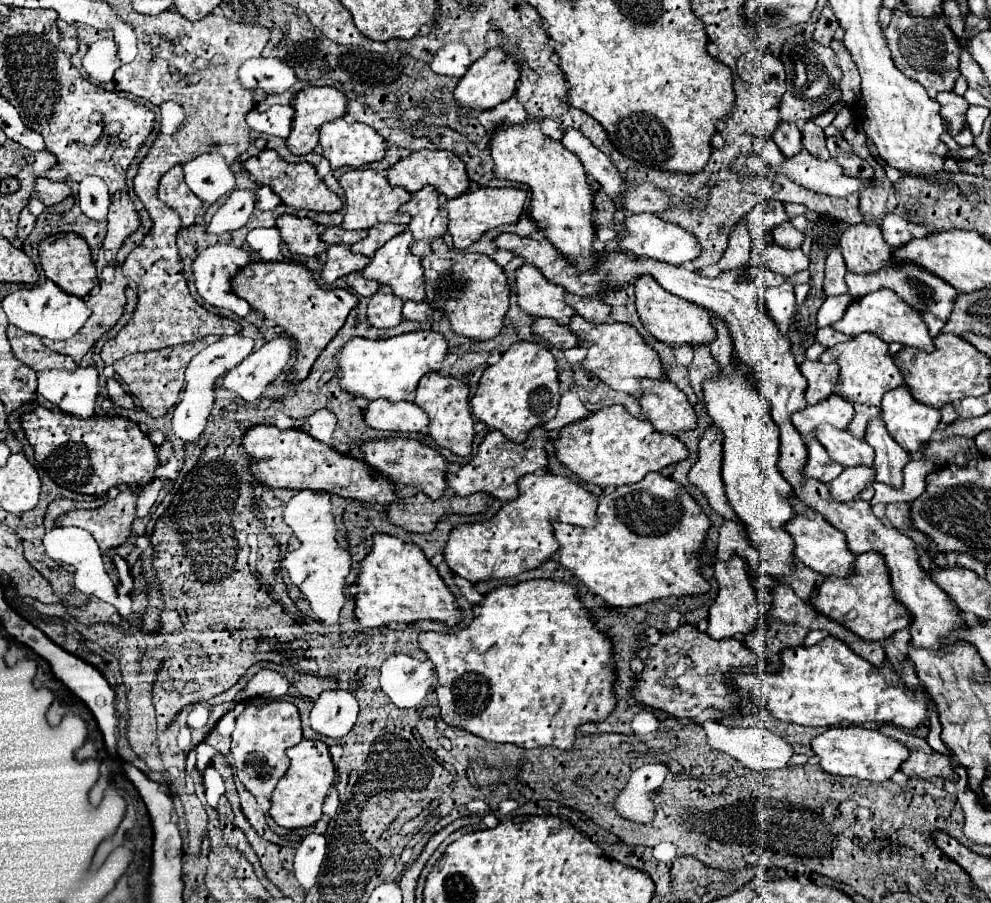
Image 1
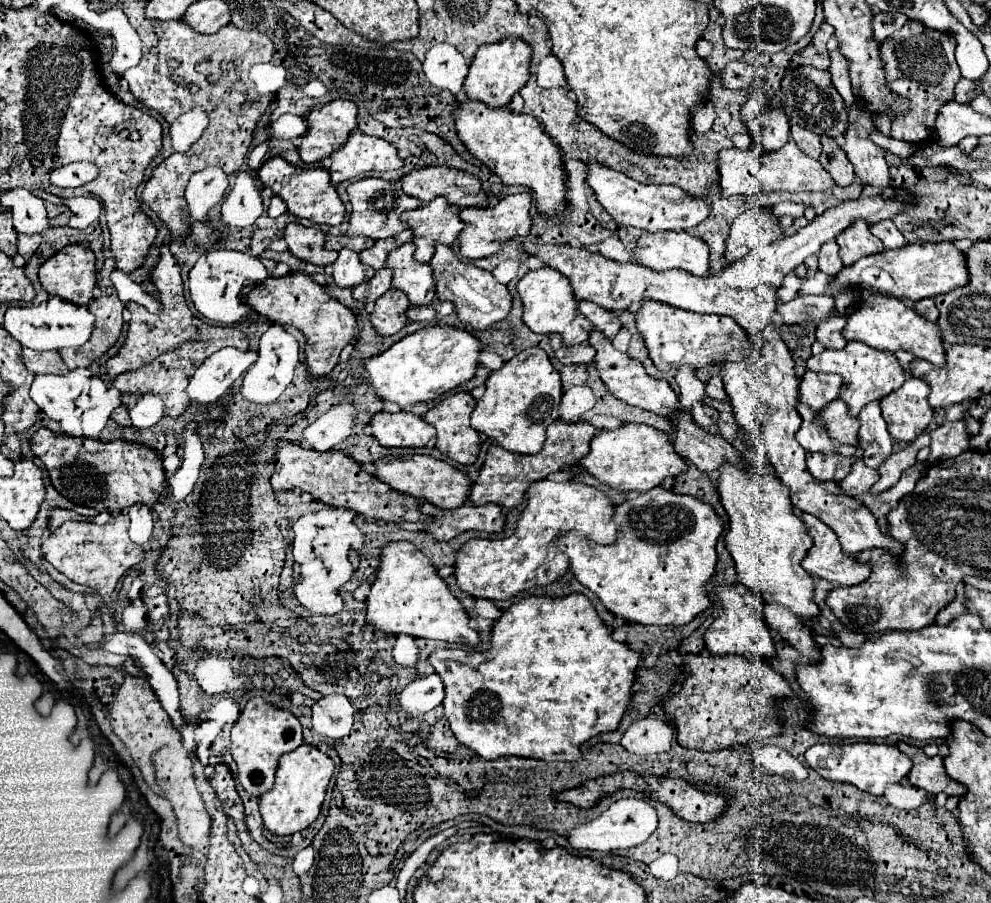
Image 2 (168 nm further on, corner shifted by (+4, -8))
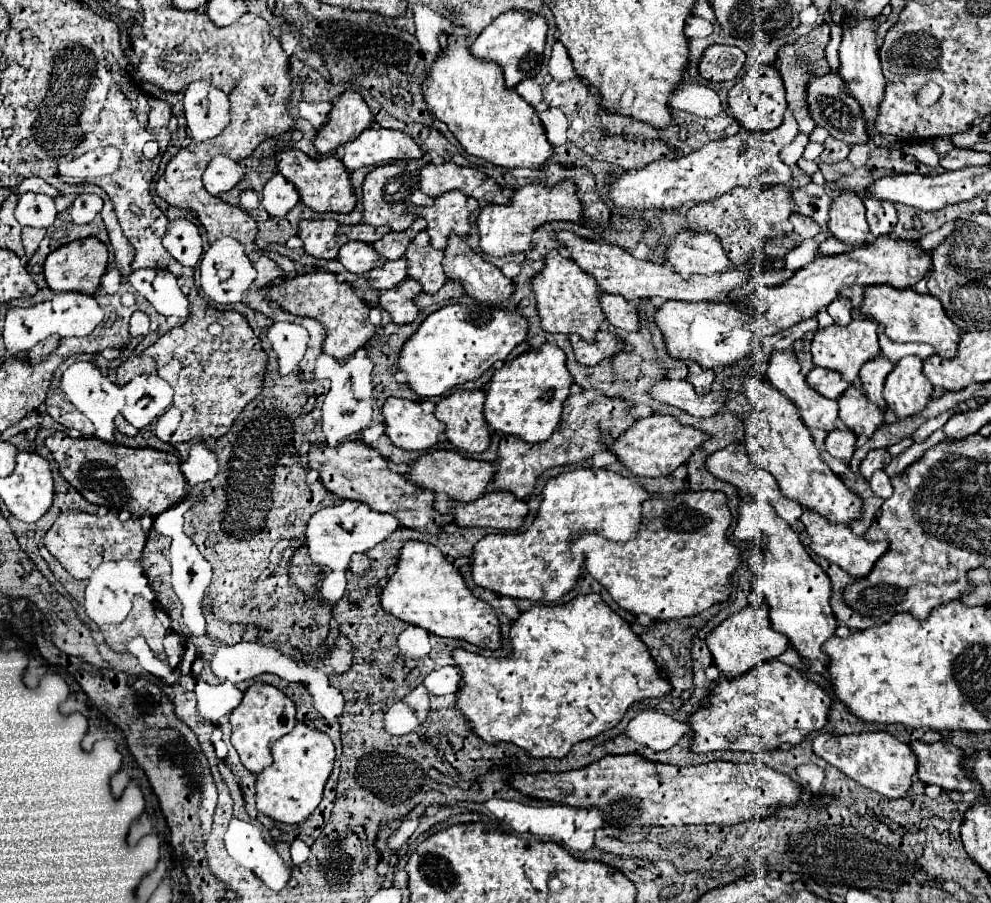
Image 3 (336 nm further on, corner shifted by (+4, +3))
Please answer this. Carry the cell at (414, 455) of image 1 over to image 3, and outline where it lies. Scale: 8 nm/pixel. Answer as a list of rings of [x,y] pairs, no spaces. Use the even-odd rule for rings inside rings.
[[[429,451],[425,455],[421,455],[413,465],[411,465],[411,473],[407,475],[415,485],[423,487],[423,489],[431,489],[435,493],[447,493],[451,499],[455,501],[475,501],[481,495],[485,495],[489,483],[495,477],[495,469],[491,463],[487,461],[475,461],[469,457],[463,457],[461,453],[455,451]]]

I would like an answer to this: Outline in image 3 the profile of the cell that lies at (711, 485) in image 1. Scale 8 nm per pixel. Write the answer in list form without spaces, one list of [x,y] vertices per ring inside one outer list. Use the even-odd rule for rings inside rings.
[[[689,361],[689,373],[687,373],[685,381],[689,381],[699,395],[705,395],[705,393],[711,391],[713,377],[715,377],[715,371],[705,371],[697,363],[691,363]]]

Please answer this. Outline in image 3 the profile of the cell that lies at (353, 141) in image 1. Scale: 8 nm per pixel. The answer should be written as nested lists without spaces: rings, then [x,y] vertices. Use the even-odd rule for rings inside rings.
[[[369,127],[355,141],[345,143],[343,163],[347,171],[363,165],[385,165],[397,159],[421,159],[425,151],[403,131]]]

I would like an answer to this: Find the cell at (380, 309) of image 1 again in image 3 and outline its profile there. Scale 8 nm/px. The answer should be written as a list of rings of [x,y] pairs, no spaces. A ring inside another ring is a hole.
[[[409,279],[399,283],[395,289],[389,291],[381,291],[379,297],[379,305],[381,309],[389,311],[395,323],[413,323],[419,315],[419,307],[415,305],[415,297],[423,291],[423,287],[419,285],[419,281]]]

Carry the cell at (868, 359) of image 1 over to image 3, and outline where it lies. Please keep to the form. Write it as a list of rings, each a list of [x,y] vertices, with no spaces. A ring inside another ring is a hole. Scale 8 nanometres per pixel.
[[[853,317],[853,321],[845,327],[841,325],[829,325],[825,329],[817,329],[815,337],[811,341],[811,355],[813,355],[813,363],[819,367],[831,367],[833,371],[839,371],[843,375],[845,381],[849,381],[851,385],[859,387],[859,369],[861,365],[875,357],[879,353],[879,343],[877,343],[877,323],[871,319],[861,319],[861,317]]]

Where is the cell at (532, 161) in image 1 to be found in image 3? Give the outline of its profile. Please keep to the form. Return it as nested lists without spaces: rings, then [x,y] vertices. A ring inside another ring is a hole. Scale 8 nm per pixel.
[[[447,35],[447,47],[427,69],[421,89],[427,109],[449,127],[469,155],[499,167],[539,169],[553,153],[537,111],[523,101],[515,89],[505,87],[499,65],[479,61],[479,57],[471,53],[465,35]]]

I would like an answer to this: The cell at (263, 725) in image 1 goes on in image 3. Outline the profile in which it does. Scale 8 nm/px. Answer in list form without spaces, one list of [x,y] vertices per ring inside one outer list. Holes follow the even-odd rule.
[[[253,683],[245,691],[245,697],[239,703],[239,707],[231,711],[231,731],[233,731],[231,743],[237,749],[241,763],[255,775],[263,771],[273,761],[269,743],[287,735],[295,727],[295,723],[297,723],[295,705],[285,693],[281,693],[277,687],[271,687],[267,683]]]

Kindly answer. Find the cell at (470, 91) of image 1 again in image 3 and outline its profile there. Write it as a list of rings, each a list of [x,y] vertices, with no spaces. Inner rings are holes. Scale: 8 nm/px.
[[[507,11],[499,15],[489,27],[485,27],[485,31],[479,33],[479,37],[471,45],[471,51],[479,59],[499,63],[505,73],[505,85],[515,87],[519,81],[535,77],[539,73],[543,65],[545,41],[547,41],[547,21],[543,15],[531,11]]]

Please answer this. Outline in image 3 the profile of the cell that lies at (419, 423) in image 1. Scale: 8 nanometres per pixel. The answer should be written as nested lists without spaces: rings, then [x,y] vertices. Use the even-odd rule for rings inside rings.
[[[389,397],[383,415],[389,439],[405,451],[429,451],[445,431],[445,425],[435,415],[423,413],[417,401]]]

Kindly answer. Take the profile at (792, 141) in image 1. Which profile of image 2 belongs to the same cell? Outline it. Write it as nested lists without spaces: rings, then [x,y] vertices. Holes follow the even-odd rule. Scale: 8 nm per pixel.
[[[753,92],[749,102],[741,108],[743,120],[749,126],[753,138],[767,150],[775,152],[789,142],[789,120],[781,108],[771,110],[771,100],[765,94]]]

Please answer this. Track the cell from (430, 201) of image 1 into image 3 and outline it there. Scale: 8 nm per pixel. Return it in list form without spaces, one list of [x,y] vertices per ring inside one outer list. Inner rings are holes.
[[[449,191],[449,193],[443,193],[441,197],[437,197],[431,207],[415,207],[415,209],[411,209],[413,215],[427,219],[427,233],[429,233],[431,245],[433,245],[435,249],[445,249],[445,247],[447,247],[447,237],[449,237],[451,233],[463,235],[463,237],[469,235],[469,231],[471,231],[471,221],[469,221],[471,213],[467,211],[467,205],[465,205],[467,199],[469,199],[469,197],[463,195],[461,191]]]

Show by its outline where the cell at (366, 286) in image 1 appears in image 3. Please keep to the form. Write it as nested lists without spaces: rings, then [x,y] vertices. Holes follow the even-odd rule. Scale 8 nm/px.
[[[401,257],[397,261],[387,261],[385,265],[369,271],[367,275],[369,275],[369,285],[373,289],[381,289],[381,291],[393,289],[407,277],[407,259]]]

